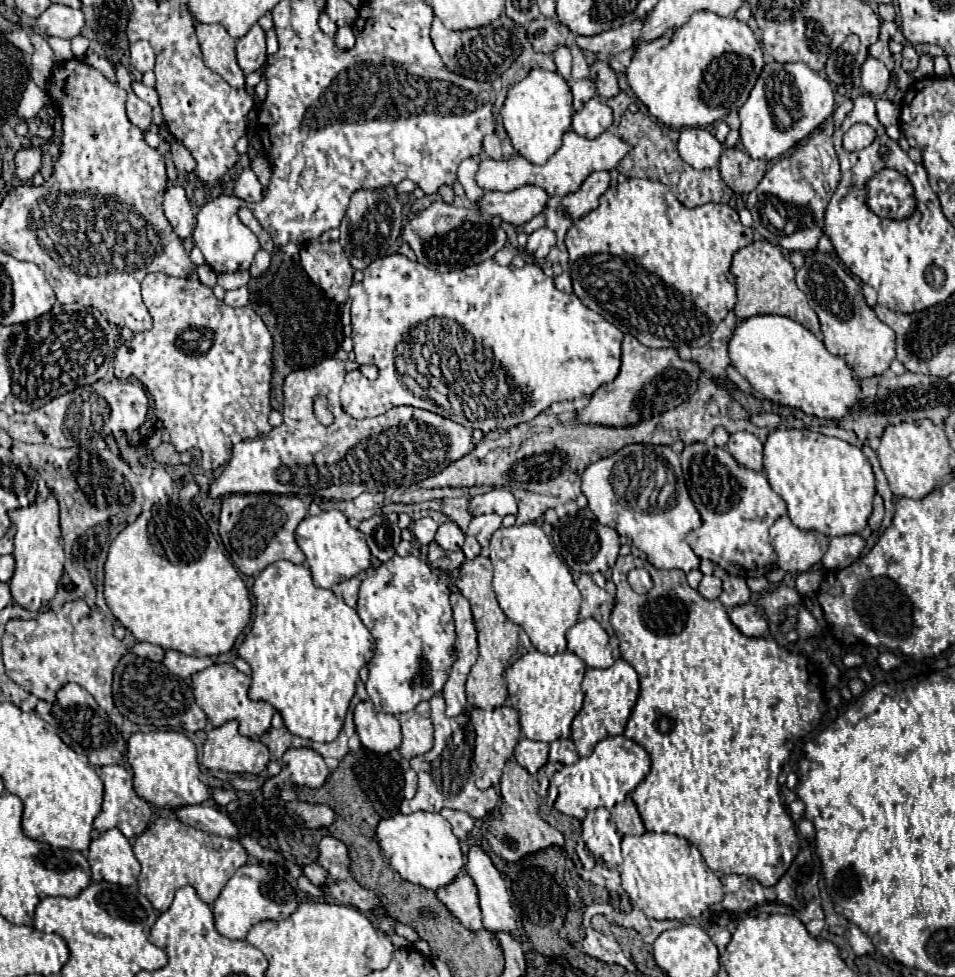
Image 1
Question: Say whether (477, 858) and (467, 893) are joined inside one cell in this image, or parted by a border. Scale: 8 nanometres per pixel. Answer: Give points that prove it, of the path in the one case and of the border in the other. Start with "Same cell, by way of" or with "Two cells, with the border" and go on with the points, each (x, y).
Two cells, with the border (464, 869), (467, 871), (467, 874), (469, 874), (469, 876), (473, 879), (473, 882), (475, 883), (475, 886), (478, 890), (483, 928)

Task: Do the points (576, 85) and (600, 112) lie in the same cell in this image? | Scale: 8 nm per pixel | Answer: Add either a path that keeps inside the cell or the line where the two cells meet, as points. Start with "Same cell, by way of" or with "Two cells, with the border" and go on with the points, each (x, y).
Two cells, with the border (574, 111), (580, 112), (583, 109), (583, 106), (587, 102), (589, 102), (589, 100), (592, 100), (597, 95)

